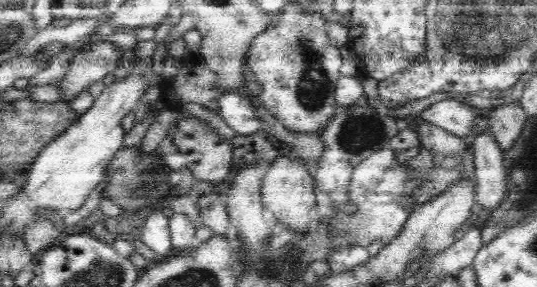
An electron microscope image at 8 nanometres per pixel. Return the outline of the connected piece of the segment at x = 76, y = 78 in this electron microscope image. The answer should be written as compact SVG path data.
M101 41L96 43L96 46L90 46L88 52L80 52L72 58L72 64L70 64L70 70L68 74L60 80L58 84L58 90L62 90L66 94L66 98L74 98L78 92L88 89L92 82L100 81L104 77L107 77L109 73L122 64L121 56L124 50L115 47L112 42Z

